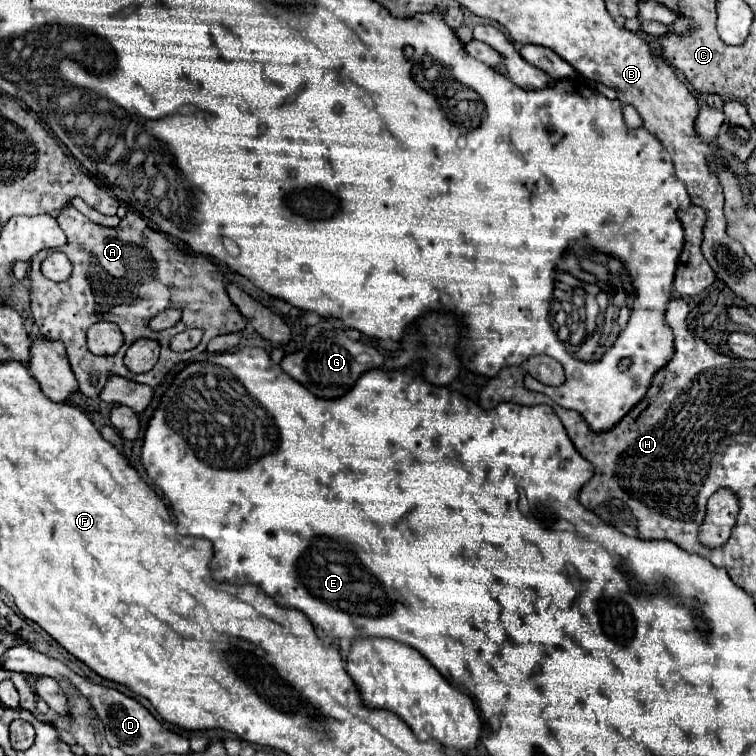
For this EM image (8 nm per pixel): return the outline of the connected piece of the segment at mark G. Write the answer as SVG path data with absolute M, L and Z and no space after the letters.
M321 318L317 324L309 326L305 332L303 348L287 354L281 362L281 368L301 382L305 388L309 388L319 398L339 398L345 392L351 390L351 386L357 382L357 378L371 368L383 366L381 352L371 346L369 342L353 340L347 336L345 328L337 328L331 318Z

